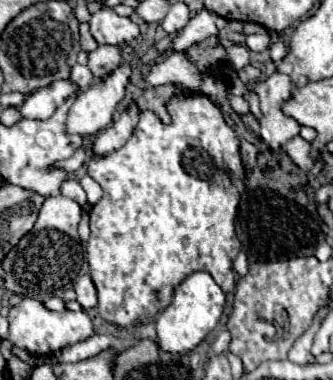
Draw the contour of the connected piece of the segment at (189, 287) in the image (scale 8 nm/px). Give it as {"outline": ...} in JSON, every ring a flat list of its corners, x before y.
{"outline":[[208,272,188,274,174,288,172,302,168,304,168,308,164,308,164,312,158,318,156,330,158,330,160,350,184,354,184,352,192,350,194,346,198,346,218,326,218,320,224,312,224,302,226,302,226,294,222,292,222,288,214,282,214,278]]}

